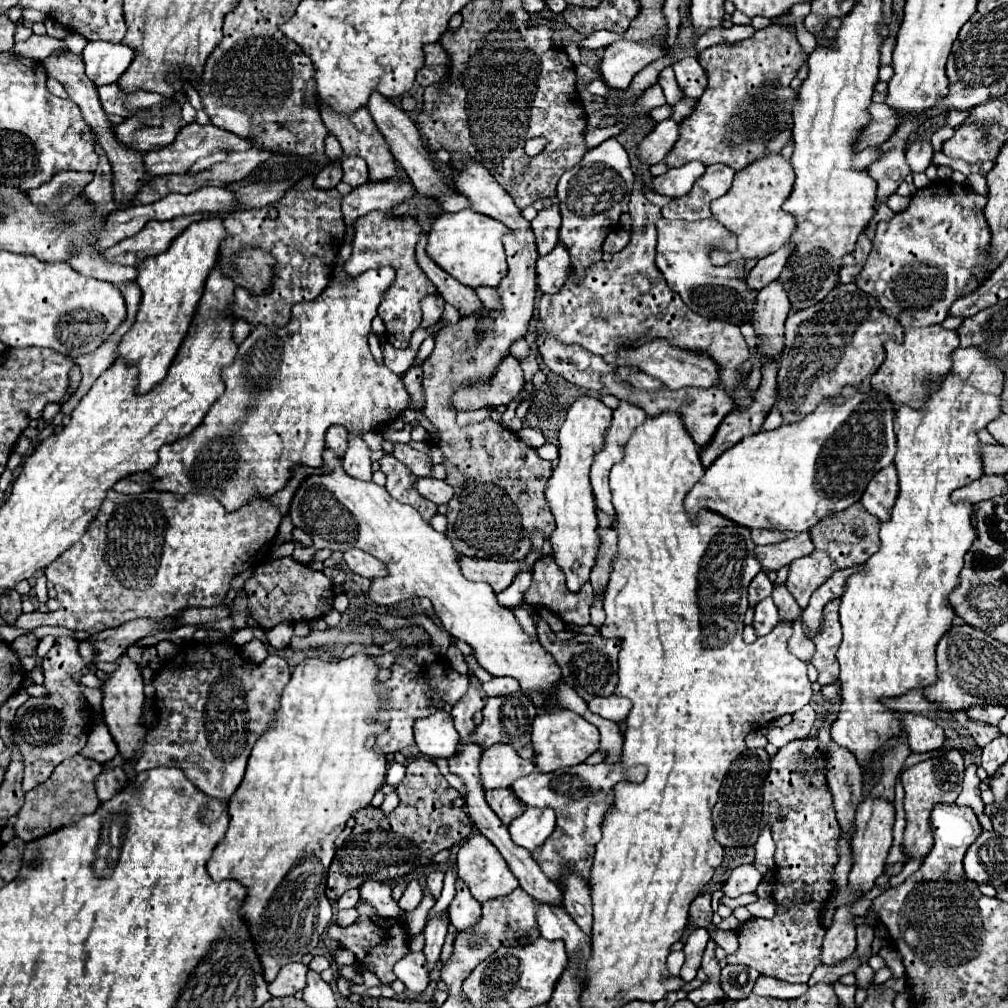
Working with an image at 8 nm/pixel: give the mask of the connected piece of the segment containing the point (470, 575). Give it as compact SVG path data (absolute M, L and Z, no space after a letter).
M459 554L459 566L467 580L487 582L493 586L495 592L505 590L513 582L517 570L525 568L523 562L495 562L489 558L485 560L485 558L471 558L461 554Z

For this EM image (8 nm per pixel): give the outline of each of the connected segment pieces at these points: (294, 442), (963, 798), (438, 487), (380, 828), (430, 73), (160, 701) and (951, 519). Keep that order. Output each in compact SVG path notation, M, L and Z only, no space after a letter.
M389 266L367 270L347 282L333 278L327 290L313 302L293 306L291 322L287 326L267 328L257 324L243 344L239 344L233 364L223 370L227 388L209 408L201 426L189 436L161 448L159 462L151 470L157 478L153 488L175 494L211 494L227 512L235 512L255 498L271 498L271 494L283 490L295 466L323 466L321 454L325 450L325 432L331 424L345 426L351 434L363 434L399 418L399 414L409 408L409 392L405 390L401 376L391 372L385 364L375 362L367 344L371 320L377 316L377 306L393 278L395 270Z
M971 764L967 770L965 770L965 778L963 778L963 790L957 798L957 806L967 806L971 810L975 810L975 814L979 816L983 812L983 800L981 800L981 790L979 790L979 778L975 774L977 766Z
M419 478L415 482L417 492L435 502L435 504L447 504L453 498L453 488L445 482L445 480L437 480L437 478Z
M429 758L413 760L407 766L407 774L397 786L399 806L385 814L379 808L365 806L353 814L355 828L345 844L337 850L327 880L327 898L339 900L347 890L359 888L365 880L389 882L401 876L417 876L419 872L429 872L431 858L451 848L453 844L471 836L471 820L463 814L461 808L453 806L453 800L459 792L449 786L449 782L441 776L439 768Z
M439 42L427 44L423 50L425 50L425 68L417 72L417 82L425 88L443 80L443 76L449 70L449 58Z
M209 630L209 636L213 640L213 648L217 650L211 650L207 646L191 648L171 660L171 664L175 666L163 666L157 672L153 686L157 690L155 704L161 722L155 730L147 732L147 742L139 754L135 768L137 772L143 772L157 766L177 766L201 792L229 800L243 780L251 748L275 722L275 710L279 710L279 694L289 682L289 668L281 658L267 658L261 664L245 662L241 660L239 650L227 644L227 634Z
M973 346L971 348L957 348L953 352L953 368L951 368L951 372L947 374L947 378L943 378L941 386L927 398L923 410L913 410L913 408L907 408L907 406L897 410L899 430L897 430L895 464L897 464L897 472L899 472L899 498L897 498L897 502L893 506L891 520L881 524L881 548L879 548L879 552L873 554L865 562L865 570L863 572L853 574L847 580L847 592L841 598L841 610L839 610L841 626L843 626L843 642L841 642L839 650L837 650L837 660L839 660L839 666L841 666L841 674L839 674L841 710L839 710L839 718L833 724L831 738L841 748L847 748L857 758L859 766L867 766L873 760L873 752L877 752L887 740L901 736L901 714L897 714L897 712L889 710L887 706L883 706L881 700L883 698L897 698L897 696L903 696L903 694L907 694L911 690L917 690L917 688L927 688L927 686L935 684L935 680L937 680L935 648L937 648L939 638L953 626L953 620L955 620L955 612L953 612L953 606L949 602L949 594L959 586L959 572L963 568L963 556L967 554L971 542L975 540L975 530L973 530L973 524L971 524L971 510L973 510L971 504L967 504L967 502L951 504L949 496L951 496L953 490L957 490L961 486L967 486L975 478L983 476L983 464L981 464L981 454L979 454L979 438L975 434L1001 414L1001 402L999 400L1001 400L1001 386L1003 386L1003 366L997 364L997 362L991 362L991 360L993 358L983 354L979 348L977 350Z

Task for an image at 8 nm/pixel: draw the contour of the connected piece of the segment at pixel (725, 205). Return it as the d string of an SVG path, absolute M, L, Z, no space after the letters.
M781 154L763 156L761 160L737 172L731 190L723 198L711 202L713 218L737 236L737 250L735 254L725 254L725 250L713 250L715 254L711 254L711 262L715 262L717 266L727 266L727 262L733 262L735 258L761 260L787 244L791 230L795 230L795 218L789 212L783 212L781 206L793 190L793 180L793 168L789 162L783 160Z

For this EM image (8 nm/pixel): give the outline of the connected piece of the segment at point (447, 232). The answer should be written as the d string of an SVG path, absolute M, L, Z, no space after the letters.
M469 208L455 214L439 214L429 230L427 256L431 256L431 260L435 260L439 268L443 268L447 274L451 274L465 286L495 288L505 278L505 254L501 236L507 232L509 230L495 218L477 214Z

